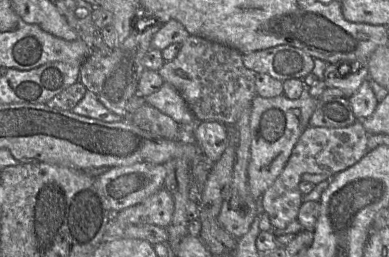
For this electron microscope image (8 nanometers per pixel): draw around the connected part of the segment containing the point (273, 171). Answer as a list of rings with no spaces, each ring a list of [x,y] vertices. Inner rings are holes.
[[[326,88],[319,98],[310,97],[307,92],[300,99],[289,99],[284,95],[264,98],[256,95],[250,105],[251,158],[248,166],[248,185],[251,194],[258,199],[274,183],[283,171],[300,136],[309,127],[310,118],[318,100],[344,97],[338,88]]]

